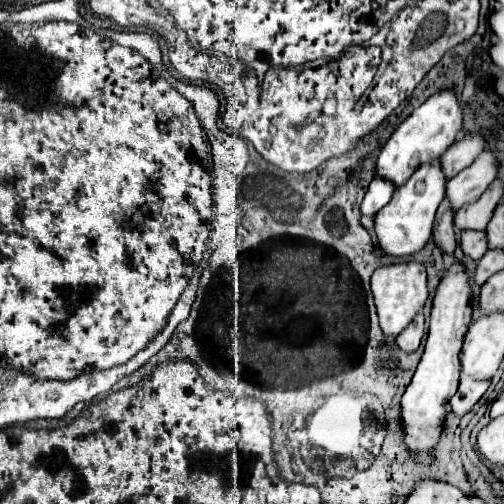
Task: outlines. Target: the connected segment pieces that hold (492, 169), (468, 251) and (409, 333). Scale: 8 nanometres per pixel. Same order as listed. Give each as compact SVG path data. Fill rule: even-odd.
M483 150L471 166L461 170L455 178L447 182L447 198L453 210L459 210L463 204L475 202L483 190L497 178L499 160L491 150Z
M485 230L483 232L461 232L461 248L465 252L465 256L473 258L473 260L479 260L487 250L487 236L485 236Z
M419 312L415 316L415 320L403 330L403 334L397 336L397 344L403 352L415 352L421 344L421 338L423 338L423 312Z

